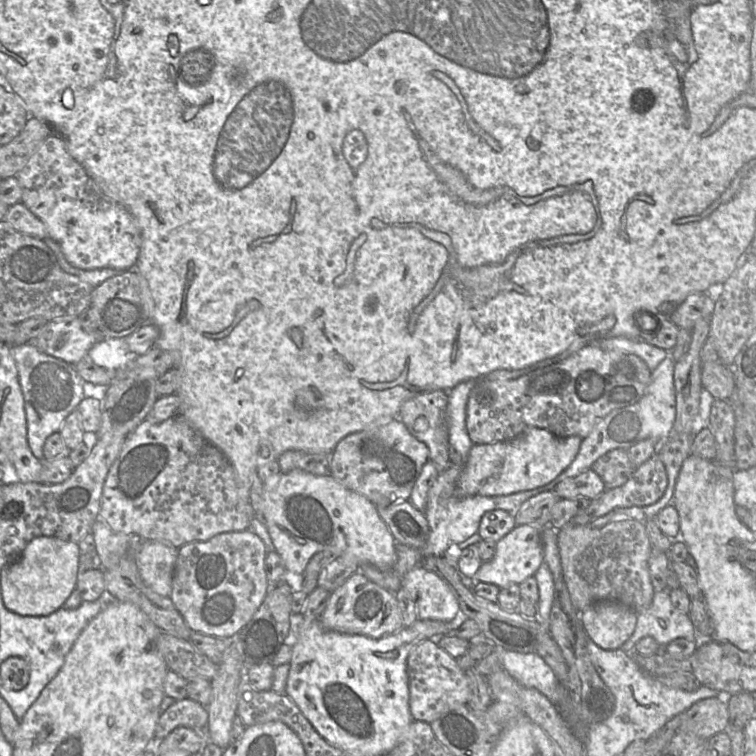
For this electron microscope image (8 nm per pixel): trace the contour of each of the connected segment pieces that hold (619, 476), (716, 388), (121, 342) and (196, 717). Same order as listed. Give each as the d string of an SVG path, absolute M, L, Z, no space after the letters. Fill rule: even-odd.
M613 449L597 459L591 470L598 474L606 489L612 489L625 484L636 468L629 460L624 449Z
M718 362L702 364L702 386L714 399L726 401L735 389L735 378L731 368Z
M125 338L101 339L89 349L87 355L102 368L122 368L137 357L137 354L130 351Z
M188 697L171 705L161 713L156 726L155 739L162 740L180 726L205 731L208 722L207 708Z

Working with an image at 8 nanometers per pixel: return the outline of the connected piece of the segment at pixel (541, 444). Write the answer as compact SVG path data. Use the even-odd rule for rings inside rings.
M529 428L511 440L474 444L457 480L456 495L505 496L544 486L572 463L581 442L579 436L559 438L546 429Z

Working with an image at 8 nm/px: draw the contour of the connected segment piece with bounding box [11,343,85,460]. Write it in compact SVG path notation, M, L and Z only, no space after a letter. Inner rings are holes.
M32 343L11 346L11 354L24 398L28 444L38 460L46 460L43 454L45 441L53 433L59 432L66 417L84 399L85 381L74 365L39 351Z

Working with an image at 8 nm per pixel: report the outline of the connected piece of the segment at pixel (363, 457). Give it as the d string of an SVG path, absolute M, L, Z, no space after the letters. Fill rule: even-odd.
M395 417L375 429L349 434L330 455L331 476L346 488L367 497L375 506L385 507L398 501L409 501L422 467L429 460L428 447Z

